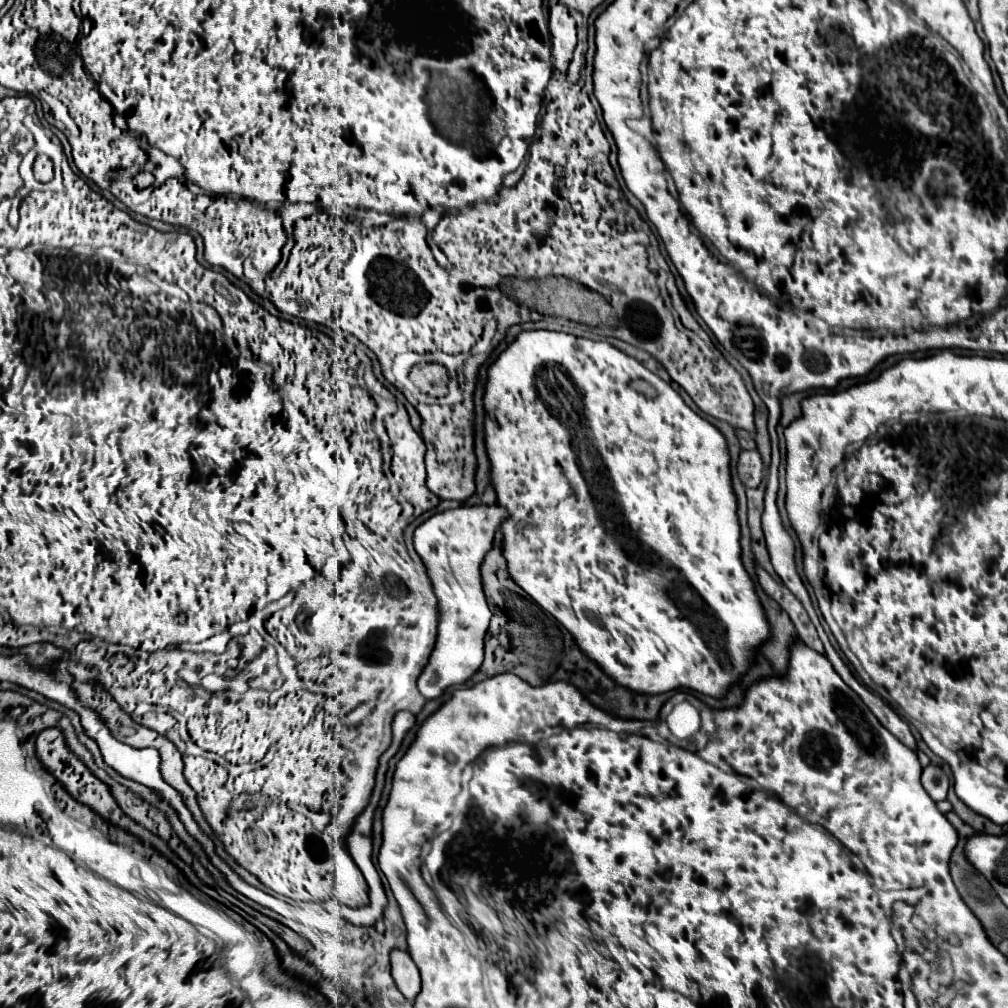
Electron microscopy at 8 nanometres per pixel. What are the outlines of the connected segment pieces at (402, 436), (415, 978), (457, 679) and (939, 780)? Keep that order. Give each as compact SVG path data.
M396 404L398 410L390 418L386 418L386 430L392 440L392 472L408 502L420 504L420 496L428 492L424 468L426 444L412 428L404 404Z
M394 948L390 952L390 964L392 964L392 978L398 986L398 990L408 1000L414 1000L416 994L420 992L420 972L418 972L414 960L410 958L410 954L406 950Z
M500 504L460 506L434 514L414 532L414 548L422 556L436 596L440 596L440 630L436 648L424 674L418 678L418 690L426 700L438 698L448 686L464 684L482 664L484 634L490 622L490 610L484 598L480 564L492 548L494 534L502 528L508 510Z
M926 766L922 772L922 786L928 792L928 796L938 802L938 800L946 800L946 792L948 792L948 776L938 768L938 766Z

